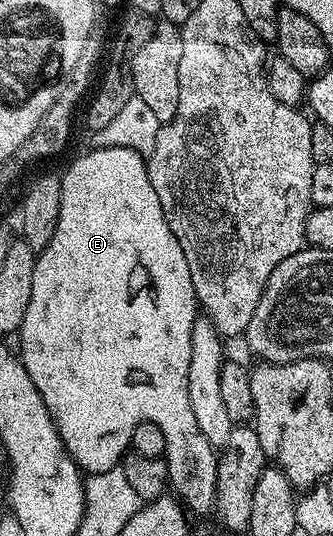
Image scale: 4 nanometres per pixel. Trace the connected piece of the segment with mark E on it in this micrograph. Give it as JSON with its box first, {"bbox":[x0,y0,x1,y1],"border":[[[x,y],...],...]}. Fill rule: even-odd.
{"bbox":[19,147,218,515],"border":[[[93,147],[86,155],[81,155],[60,176],[61,200],[59,201],[59,225],[55,225],[55,237],[37,255],[35,273],[31,277],[31,301],[27,305],[27,317],[23,317],[23,325],[19,332],[21,350],[19,358],[27,369],[27,377],[35,381],[35,389],[39,389],[39,397],[43,397],[43,405],[47,405],[47,413],[51,413],[51,421],[63,441],[69,456],[77,462],[82,472],[94,475],[107,473],[107,469],[118,466],[131,447],[131,433],[135,433],[137,423],[154,423],[159,425],[167,444],[167,462],[169,465],[169,481],[176,498],[183,504],[186,512],[205,515],[217,505],[217,457],[218,452],[209,444],[207,437],[199,429],[195,421],[195,413],[191,413],[191,397],[187,397],[187,369],[191,369],[191,329],[199,318],[199,304],[195,285],[191,285],[191,269],[187,269],[187,257],[183,257],[183,249],[179,241],[175,241],[175,233],[171,233],[171,225],[167,225],[167,217],[163,213],[163,205],[159,205],[159,196],[149,180],[149,168],[146,156],[122,147]]]}

